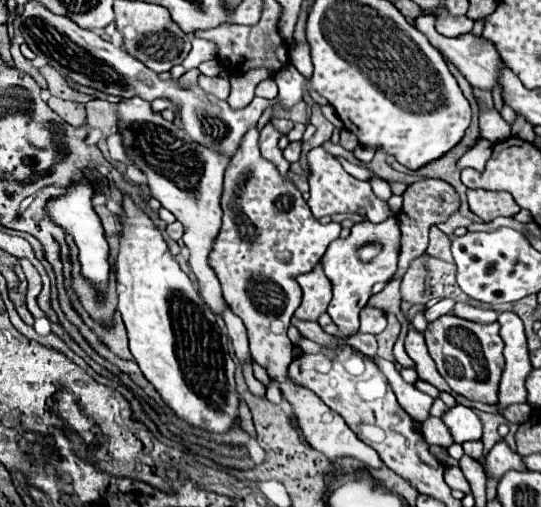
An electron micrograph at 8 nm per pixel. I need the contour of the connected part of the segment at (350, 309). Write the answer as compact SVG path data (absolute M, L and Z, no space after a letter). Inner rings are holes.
M391 217L383 223L357 223L351 229L351 235L347 239L335 239L329 249L323 255L323 267L325 267L325 275L329 277L331 285L333 285L333 299L327 307L327 313L331 317L331 321L339 327L337 337L349 337L353 333L359 331L359 311L361 307L367 305L369 297L373 295L371 289L375 283L383 281L391 281L395 271L397 271L397 247L401 243L401 233L397 227L397 219ZM367 243L379 243L381 251L377 257L373 257L371 261L361 261L359 257L359 247L367 245Z

